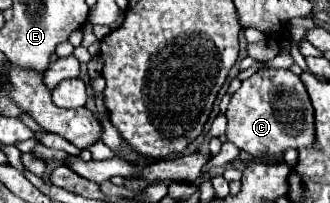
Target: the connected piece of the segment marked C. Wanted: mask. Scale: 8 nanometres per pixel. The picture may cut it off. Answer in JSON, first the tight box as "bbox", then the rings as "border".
{"bbox":[226,67,314,157],"border":[[[264,67],[232,95],[226,109],[228,141],[252,157],[280,157],[288,147],[300,149],[314,143],[314,109],[304,83],[290,69]]]}

